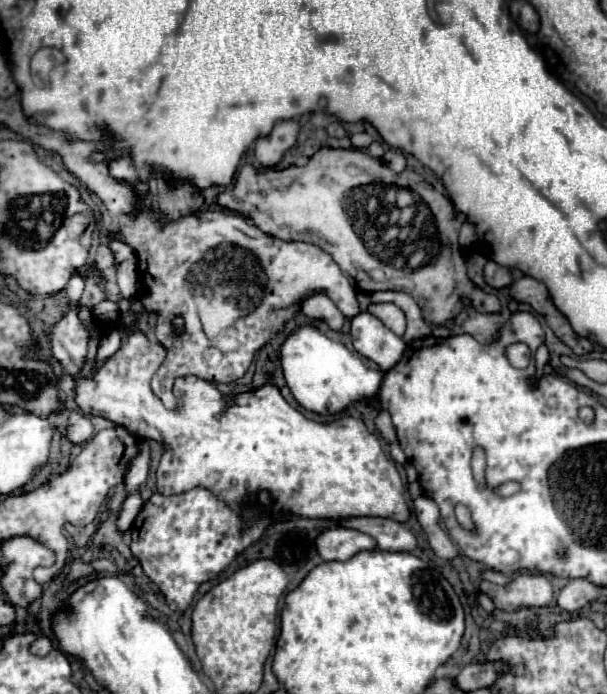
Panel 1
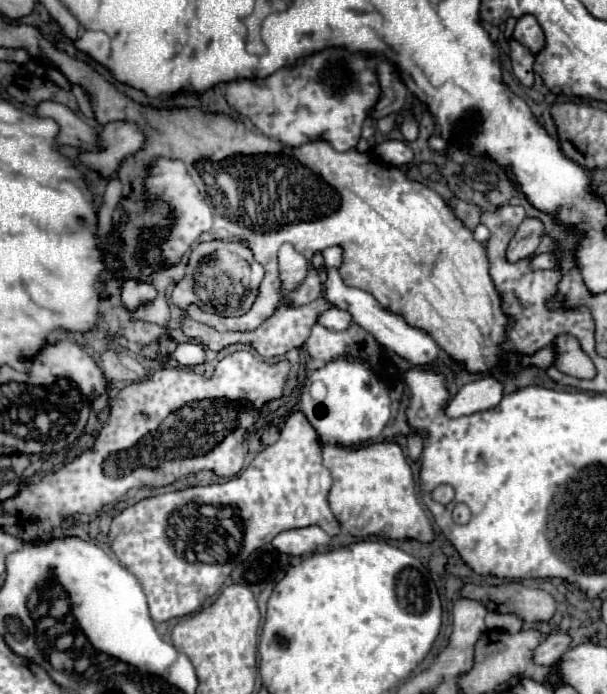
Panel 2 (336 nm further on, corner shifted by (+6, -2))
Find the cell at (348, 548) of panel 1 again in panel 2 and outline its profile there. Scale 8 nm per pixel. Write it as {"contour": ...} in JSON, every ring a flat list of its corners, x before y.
{"contour":[[307,526,307,528,293,528,293,530,285,530,277,534,271,544,283,554,305,556,329,546,329,540,331,538,321,528]]}

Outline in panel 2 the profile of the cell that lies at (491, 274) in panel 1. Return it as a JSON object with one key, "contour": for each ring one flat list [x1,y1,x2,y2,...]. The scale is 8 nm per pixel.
{"contour":[[525,218,523,224,519,226,515,238,511,240,511,244,507,248,507,260,519,262,527,256,533,256,543,234,545,234,545,228,543,228,543,222,539,218]]}

